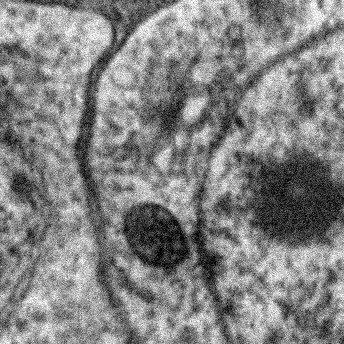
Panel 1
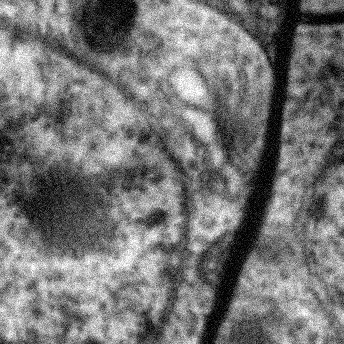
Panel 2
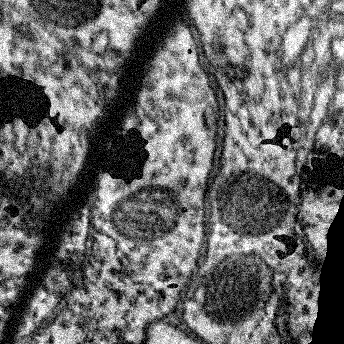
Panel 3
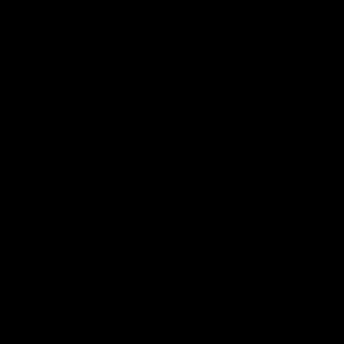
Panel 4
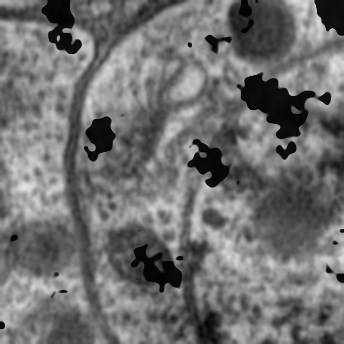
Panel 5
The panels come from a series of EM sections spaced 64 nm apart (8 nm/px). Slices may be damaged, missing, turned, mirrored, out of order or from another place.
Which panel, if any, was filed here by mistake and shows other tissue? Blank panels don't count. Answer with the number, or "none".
none

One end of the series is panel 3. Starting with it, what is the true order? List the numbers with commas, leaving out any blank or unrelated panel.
3, 5, 2, 1

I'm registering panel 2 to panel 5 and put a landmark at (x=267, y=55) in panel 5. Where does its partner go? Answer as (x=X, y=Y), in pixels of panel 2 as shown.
(x=97, y=51)

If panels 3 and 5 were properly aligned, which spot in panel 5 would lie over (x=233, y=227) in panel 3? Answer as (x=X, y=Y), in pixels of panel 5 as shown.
(x=63, y=268)

